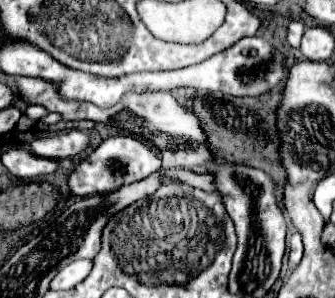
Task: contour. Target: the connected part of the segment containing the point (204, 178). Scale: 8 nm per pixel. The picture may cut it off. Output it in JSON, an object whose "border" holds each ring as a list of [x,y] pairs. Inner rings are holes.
{"border":[[[115,135],[115,137],[107,137],[91,155],[87,155],[77,167],[75,171],[69,175],[69,191],[75,197],[85,197],[85,195],[103,195],[103,193],[113,193],[123,185],[141,181],[143,177],[149,177],[153,173],[161,172],[165,177],[179,179],[185,185],[203,189],[207,193],[217,193],[219,197],[223,197],[219,193],[219,189],[213,185],[215,179],[211,179],[211,175],[197,175],[193,171],[183,168],[164,169],[161,165],[161,159],[153,153],[153,149],[145,143],[141,143],[139,139],[131,137],[131,135]]]}

